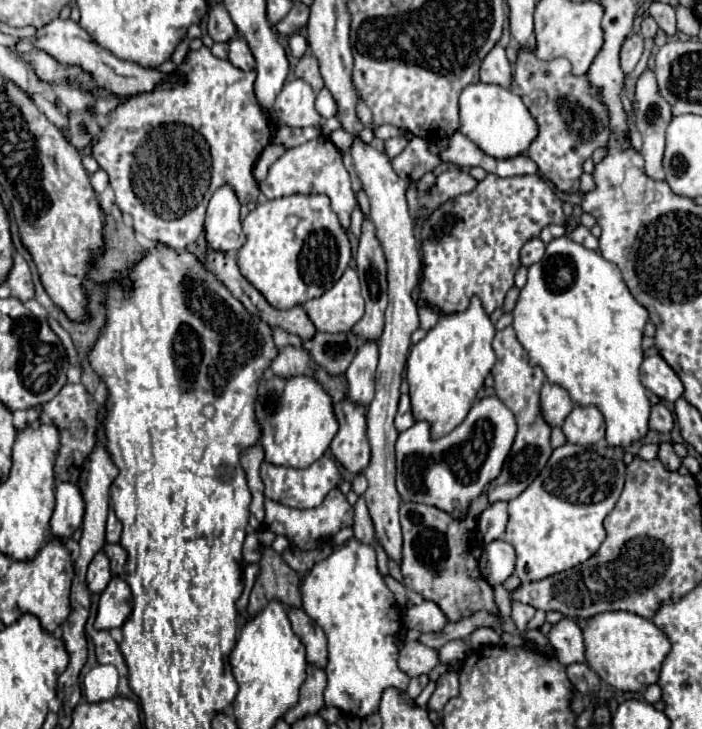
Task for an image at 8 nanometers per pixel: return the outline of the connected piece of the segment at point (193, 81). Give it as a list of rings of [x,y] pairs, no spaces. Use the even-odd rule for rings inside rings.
[[[201,47],[189,51],[185,61],[151,93],[117,97],[121,103],[109,113],[109,123],[103,129],[103,135],[91,147],[99,167],[107,171],[111,179],[117,207],[133,217],[135,231],[153,243],[159,241],[171,245],[175,251],[183,251],[189,243],[197,241],[205,221],[207,203],[219,187],[231,185],[241,205],[257,201],[259,189],[255,185],[253,165],[269,145],[275,127],[271,125],[269,113],[257,105],[253,83],[255,71],[241,71],[227,59],[219,59],[207,47]],[[197,133],[209,147],[197,147]]]

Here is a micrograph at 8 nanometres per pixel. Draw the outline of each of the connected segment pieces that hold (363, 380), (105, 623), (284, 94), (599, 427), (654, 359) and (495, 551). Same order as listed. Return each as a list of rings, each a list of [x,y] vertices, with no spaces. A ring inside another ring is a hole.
[[[367,341],[359,347],[353,363],[349,365],[347,377],[347,399],[351,403],[367,407],[375,395],[375,369],[377,369],[377,343]]]
[[[113,577],[101,593],[97,607],[97,629],[115,629],[131,615],[131,589],[123,577]]]
[[[293,79],[283,85],[275,101],[275,115],[287,127],[319,127],[321,115],[315,111],[315,93],[305,81]]]
[[[575,407],[565,423],[563,423],[563,433],[567,443],[575,445],[593,445],[599,439],[605,437],[605,425],[603,425],[603,415],[595,407]]]
[[[661,355],[645,357],[641,365],[641,383],[663,401],[677,401],[683,395],[683,383]]]
[[[503,539],[485,545],[483,557],[479,559],[479,567],[483,569],[483,577],[489,585],[503,585],[503,581],[515,569],[515,549]]]

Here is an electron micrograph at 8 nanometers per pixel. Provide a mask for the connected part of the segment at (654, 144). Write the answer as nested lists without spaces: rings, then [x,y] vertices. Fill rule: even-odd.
[[[645,69],[639,79],[637,79],[637,85],[635,85],[635,97],[631,101],[633,109],[631,109],[631,119],[635,121],[635,127],[637,131],[641,133],[641,139],[643,139],[643,147],[641,147],[641,155],[645,159],[645,173],[657,181],[663,181],[665,179],[665,173],[663,173],[663,165],[661,165],[661,159],[663,159],[663,145],[665,145],[665,129],[667,125],[671,123],[673,115],[671,115],[671,107],[669,103],[659,95],[659,87],[657,87],[657,79],[655,79],[655,73],[651,69]]]

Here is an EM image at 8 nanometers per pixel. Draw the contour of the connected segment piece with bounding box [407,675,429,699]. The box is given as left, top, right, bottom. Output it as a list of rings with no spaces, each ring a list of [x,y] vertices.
[[[427,675],[413,677],[413,679],[411,679],[411,683],[409,683],[409,687],[407,687],[407,689],[409,689],[409,691],[407,691],[407,693],[409,693],[409,697],[411,697],[411,699],[415,699],[415,697],[417,697],[417,695],[423,691],[423,687],[425,687],[427,683],[429,683]]]

